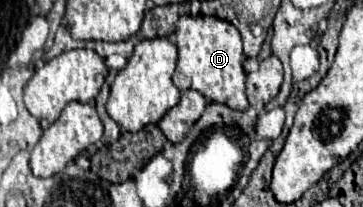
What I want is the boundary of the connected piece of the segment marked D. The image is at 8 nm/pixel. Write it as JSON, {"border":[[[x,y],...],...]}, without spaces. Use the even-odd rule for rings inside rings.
{"border":[[[180,17],[176,23],[176,47],[178,63],[174,73],[174,85],[180,91],[196,89],[212,103],[230,105],[230,109],[244,111],[248,107],[246,99],[246,73],[244,73],[244,51],[242,37],[238,29],[218,17]]]}

